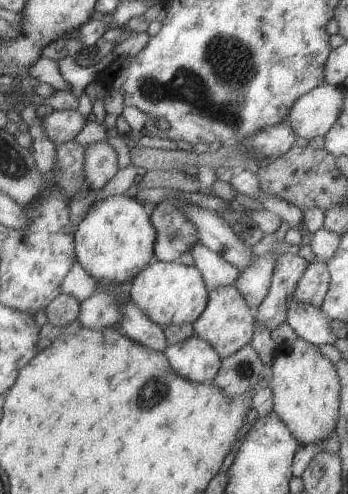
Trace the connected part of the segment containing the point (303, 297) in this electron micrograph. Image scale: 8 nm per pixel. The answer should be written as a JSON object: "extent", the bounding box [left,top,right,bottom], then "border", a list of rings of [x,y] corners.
{"extent":[295,261,331,307],"border":[[[319,261],[310,263],[302,279],[298,282],[295,300],[301,304],[321,307],[329,290],[330,282],[331,275],[326,263]]]}

